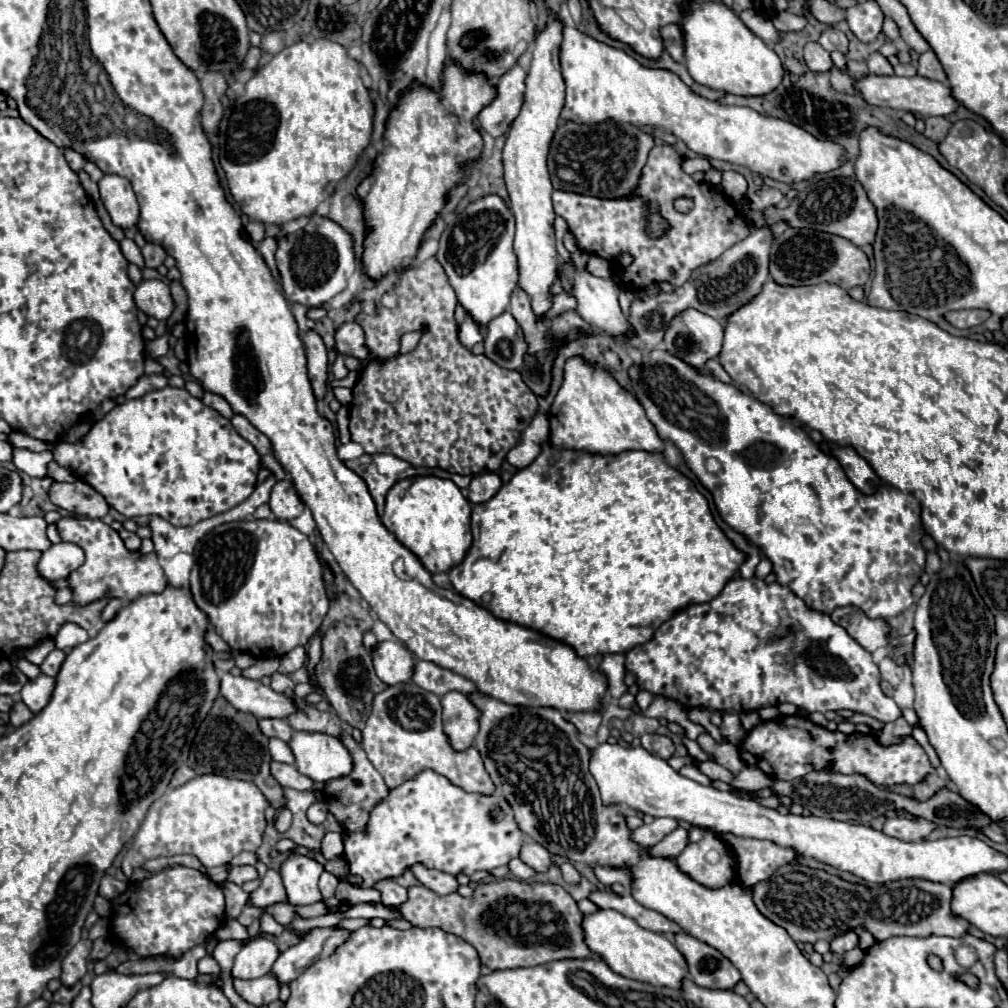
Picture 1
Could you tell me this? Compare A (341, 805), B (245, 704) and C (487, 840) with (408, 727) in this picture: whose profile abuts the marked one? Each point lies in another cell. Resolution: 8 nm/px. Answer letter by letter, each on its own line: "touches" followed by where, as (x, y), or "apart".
A: touches (374, 767)
B: apart
C: touches (448, 780)

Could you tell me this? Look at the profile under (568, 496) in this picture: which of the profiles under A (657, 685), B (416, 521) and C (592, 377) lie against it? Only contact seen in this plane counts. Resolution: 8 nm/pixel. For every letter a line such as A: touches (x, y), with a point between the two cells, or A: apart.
A: touches (679, 610)
B: touches (469, 546)
C: touches (599, 454)

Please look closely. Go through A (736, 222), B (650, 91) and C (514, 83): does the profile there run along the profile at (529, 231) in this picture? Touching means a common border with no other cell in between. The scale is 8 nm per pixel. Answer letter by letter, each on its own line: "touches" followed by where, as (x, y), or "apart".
A: touches (552, 202)
B: touches (561, 72)
C: touches (521, 102)

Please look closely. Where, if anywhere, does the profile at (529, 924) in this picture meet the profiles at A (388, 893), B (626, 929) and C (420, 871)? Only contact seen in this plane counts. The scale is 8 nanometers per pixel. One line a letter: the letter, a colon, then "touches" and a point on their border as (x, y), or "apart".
A: touches (399, 904)
B: touches (585, 940)
C: touches (435, 891)

